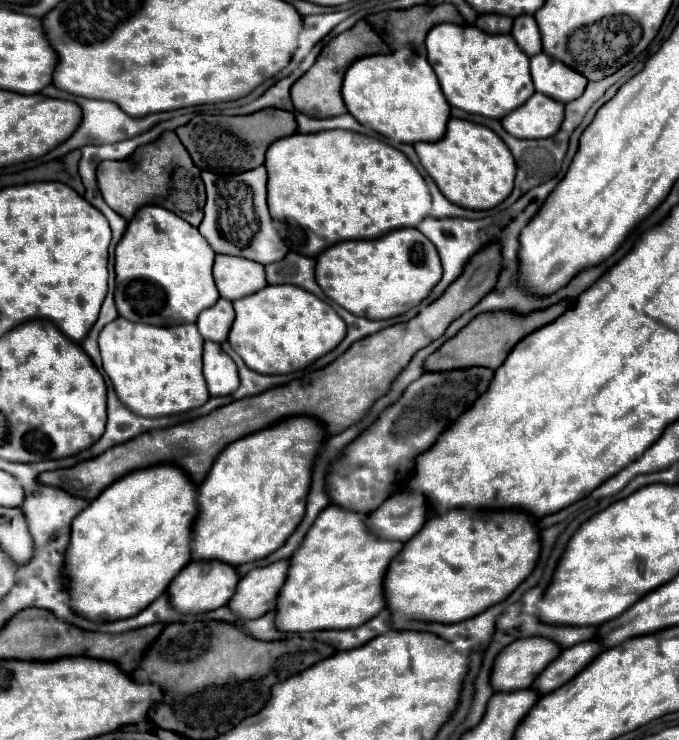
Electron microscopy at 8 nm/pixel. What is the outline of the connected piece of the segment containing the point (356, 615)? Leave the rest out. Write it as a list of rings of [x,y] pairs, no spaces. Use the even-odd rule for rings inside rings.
[[[327,506],[289,558],[285,584],[277,594],[275,628],[279,632],[357,628],[385,608],[383,576],[403,542],[379,540],[365,528],[365,516]]]

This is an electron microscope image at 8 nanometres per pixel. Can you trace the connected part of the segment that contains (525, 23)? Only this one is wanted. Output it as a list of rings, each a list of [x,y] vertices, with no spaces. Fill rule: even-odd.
[[[517,16],[511,36],[527,56],[535,56],[541,50],[541,36],[533,16]]]

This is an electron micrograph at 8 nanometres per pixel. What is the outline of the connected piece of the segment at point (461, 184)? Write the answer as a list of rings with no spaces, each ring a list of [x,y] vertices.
[[[453,118],[449,120],[449,128],[439,142],[419,142],[415,144],[415,152],[443,196],[457,206],[471,210],[491,210],[513,190],[515,160],[507,144],[503,144],[503,140],[485,126]]]

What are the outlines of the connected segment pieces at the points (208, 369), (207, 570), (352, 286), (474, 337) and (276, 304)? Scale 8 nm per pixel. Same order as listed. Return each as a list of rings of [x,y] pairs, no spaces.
[[[205,342],[203,376],[211,396],[227,396],[239,388],[235,362],[215,342]]]
[[[189,562],[169,584],[167,596],[169,604],[181,614],[201,614],[209,610],[217,610],[227,604],[227,600],[235,592],[237,572],[233,566],[223,562]]]
[[[401,228],[377,240],[339,242],[317,256],[315,278],[327,298],[355,316],[383,320],[421,304],[441,280],[437,248],[417,228]]]
[[[565,304],[551,306],[541,312],[533,312],[527,316],[513,316],[509,312],[489,312],[485,316],[473,318],[463,330],[457,332],[457,336],[449,338],[437,352],[433,352],[425,364],[425,372],[439,372],[439,370],[451,370],[451,368],[473,368],[473,366],[483,366],[483,368],[499,368],[507,354],[513,350],[513,346],[525,338],[527,334],[543,328],[545,324],[551,324],[555,318],[559,318],[565,312]]]
[[[291,284],[281,286],[265,286],[263,290],[239,298],[233,302],[235,306],[235,322],[229,332],[229,344],[231,348],[243,358],[247,368],[259,372],[259,374],[289,374],[307,368],[327,352],[331,352],[343,338],[345,338],[345,322],[337,316],[337,312],[323,300],[319,300],[315,294],[295,288]]]

